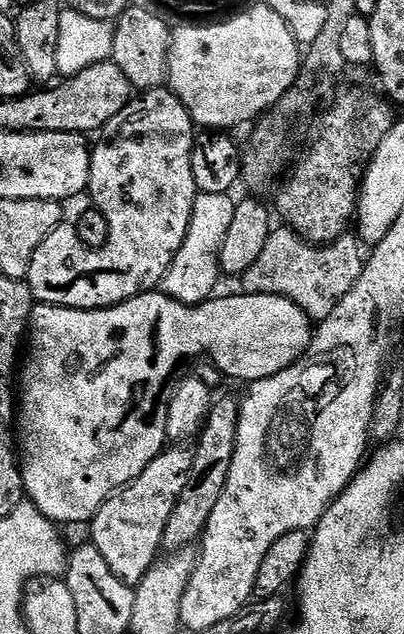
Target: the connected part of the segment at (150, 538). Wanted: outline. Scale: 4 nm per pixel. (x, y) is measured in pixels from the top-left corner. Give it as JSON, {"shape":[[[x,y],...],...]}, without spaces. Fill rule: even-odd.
{"shape":[[[187,447],[166,448],[127,487],[111,495],[89,523],[91,543],[125,585],[136,587],[158,560],[162,536],[179,495],[188,481],[193,451]]]}

